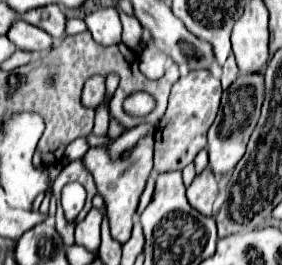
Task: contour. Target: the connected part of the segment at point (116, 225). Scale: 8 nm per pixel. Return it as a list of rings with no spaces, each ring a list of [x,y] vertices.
[[[146,136],[132,148],[132,156],[128,160],[118,158],[118,160],[112,162],[104,148],[90,148],[86,152],[86,156],[82,158],[84,168],[94,176],[96,188],[104,196],[104,202],[106,202],[106,208],[108,208],[108,218],[110,218],[112,238],[120,244],[126,244],[130,234],[132,234],[132,224],[134,224],[132,218],[138,210],[138,202],[140,202],[142,192],[144,192],[146,180],[152,172],[152,146],[154,146],[154,138]]]

